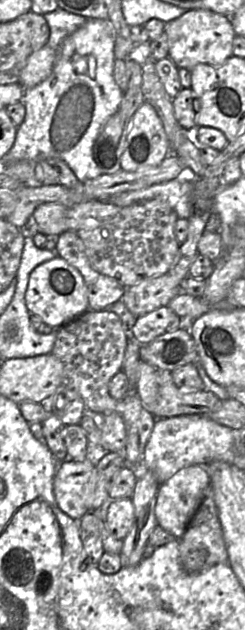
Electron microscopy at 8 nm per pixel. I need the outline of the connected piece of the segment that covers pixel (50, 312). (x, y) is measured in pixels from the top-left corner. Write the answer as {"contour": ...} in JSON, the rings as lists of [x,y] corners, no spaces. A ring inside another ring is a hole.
{"contour":[[[59,256],[38,265],[31,272],[25,303],[31,314],[40,317],[53,329],[60,329],[89,309],[87,288],[82,275]]]}

